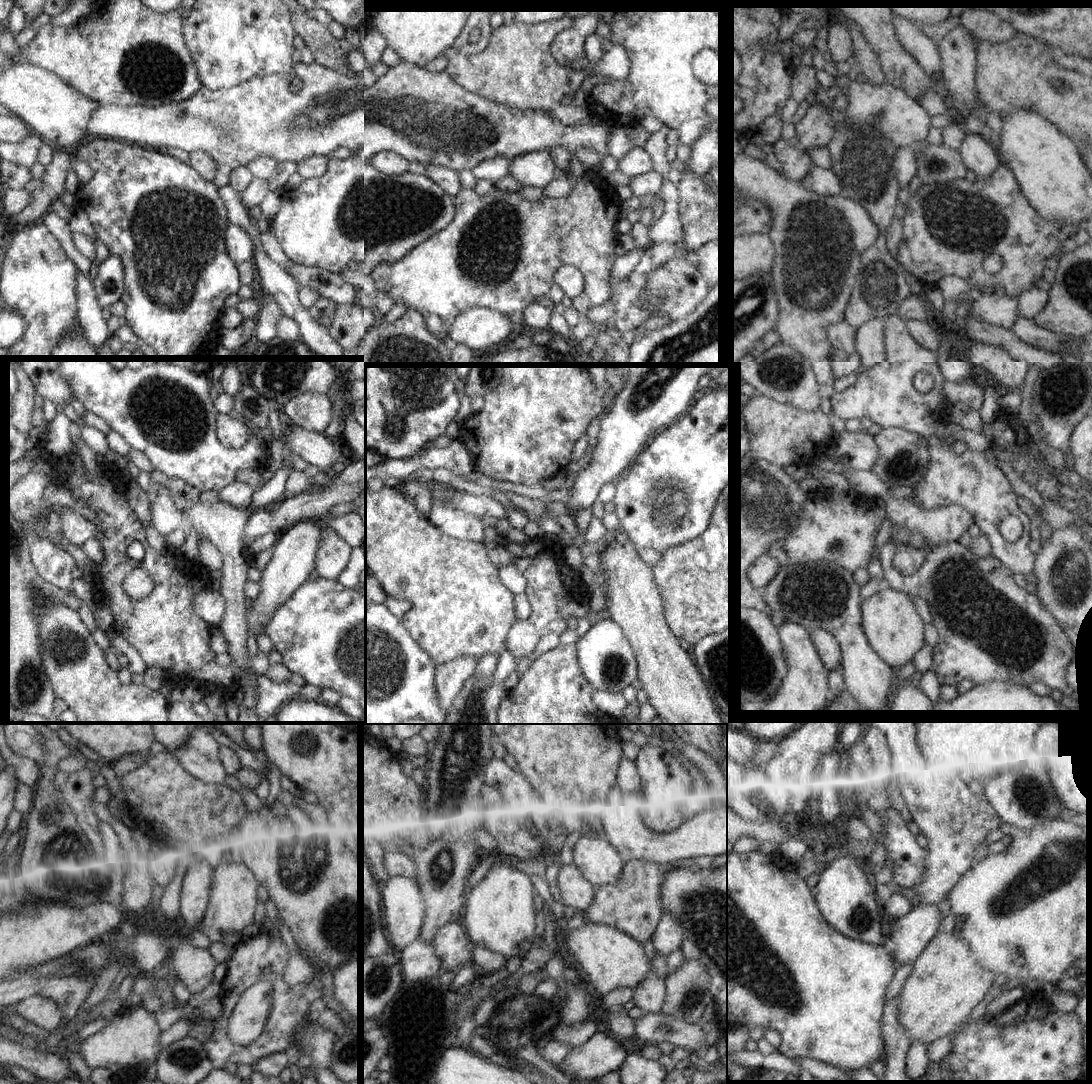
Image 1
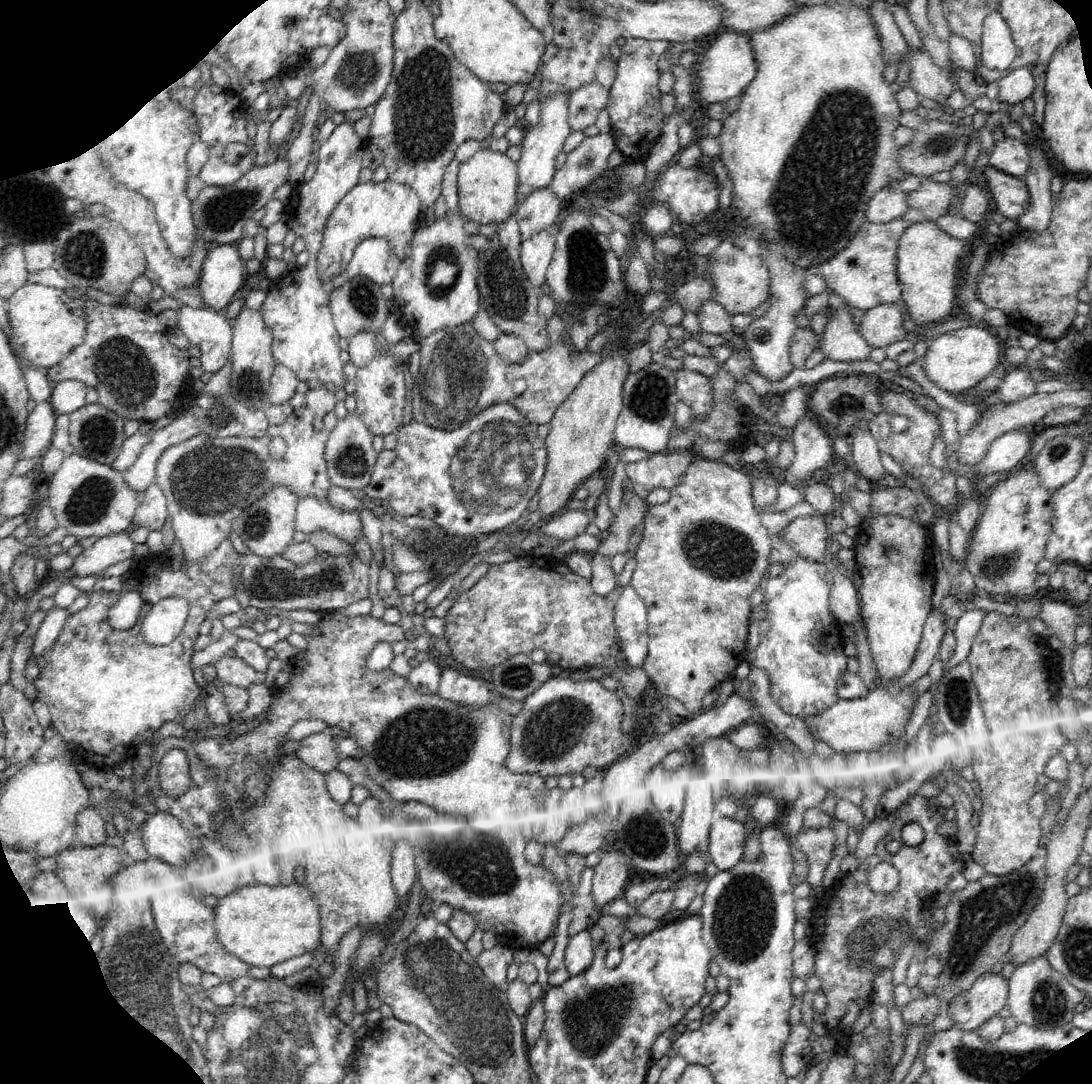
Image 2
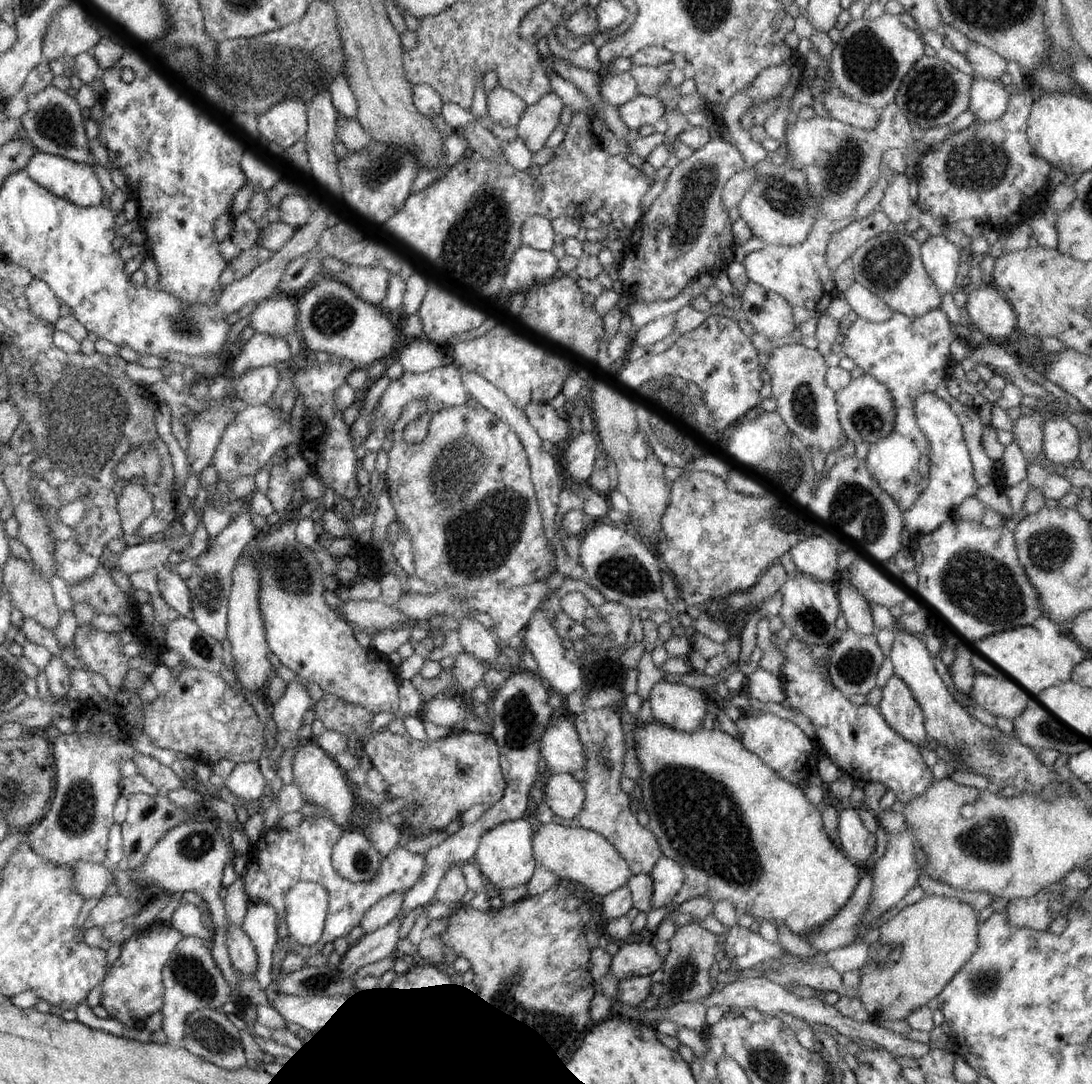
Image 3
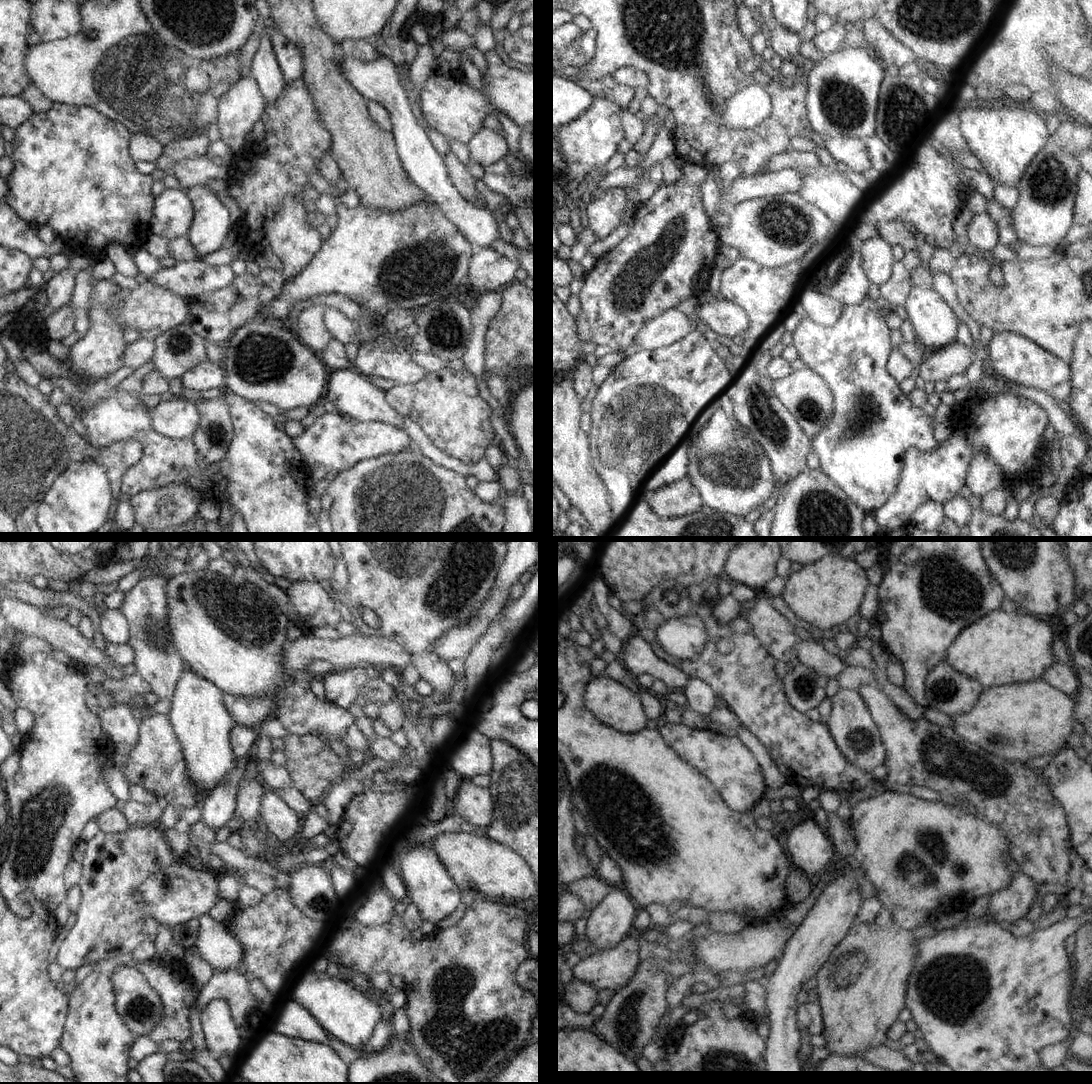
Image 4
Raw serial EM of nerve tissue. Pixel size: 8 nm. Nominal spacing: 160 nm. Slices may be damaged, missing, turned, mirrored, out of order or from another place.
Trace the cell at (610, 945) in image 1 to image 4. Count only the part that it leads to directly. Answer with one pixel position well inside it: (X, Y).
(482, 868)

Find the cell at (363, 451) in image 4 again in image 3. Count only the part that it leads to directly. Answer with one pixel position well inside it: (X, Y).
(444, 386)

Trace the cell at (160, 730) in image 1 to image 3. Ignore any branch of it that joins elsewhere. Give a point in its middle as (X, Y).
(173, 590)

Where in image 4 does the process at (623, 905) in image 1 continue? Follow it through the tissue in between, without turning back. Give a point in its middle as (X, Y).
(523, 825)

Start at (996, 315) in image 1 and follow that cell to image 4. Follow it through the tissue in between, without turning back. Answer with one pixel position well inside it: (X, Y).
(878, 255)

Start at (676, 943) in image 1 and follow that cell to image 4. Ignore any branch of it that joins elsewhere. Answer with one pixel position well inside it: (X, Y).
(615, 919)

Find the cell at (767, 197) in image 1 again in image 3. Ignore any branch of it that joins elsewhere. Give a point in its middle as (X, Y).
(842, 165)

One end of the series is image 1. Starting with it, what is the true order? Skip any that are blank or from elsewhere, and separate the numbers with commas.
1, 2, 3, 4

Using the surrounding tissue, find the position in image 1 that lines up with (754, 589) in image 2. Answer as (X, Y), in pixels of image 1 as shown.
(405, 632)

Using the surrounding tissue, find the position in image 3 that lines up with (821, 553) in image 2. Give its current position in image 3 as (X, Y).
(416, 620)

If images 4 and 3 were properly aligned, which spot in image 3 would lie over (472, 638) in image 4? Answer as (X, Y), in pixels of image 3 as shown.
(509, 589)

